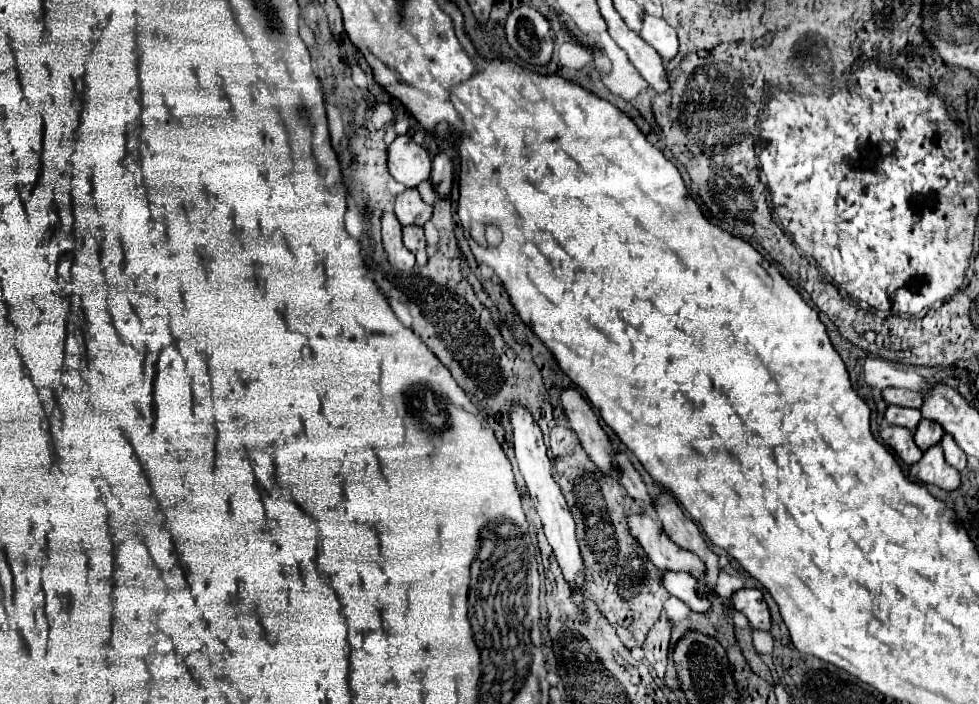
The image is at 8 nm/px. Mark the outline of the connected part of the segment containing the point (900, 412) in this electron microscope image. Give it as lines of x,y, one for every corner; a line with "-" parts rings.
887,406
885,422
893,426
905,426
915,430
921,420
921,412
917,408
903,408
903,406

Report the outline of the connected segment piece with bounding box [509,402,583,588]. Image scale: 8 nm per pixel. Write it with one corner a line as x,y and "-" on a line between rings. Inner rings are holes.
519,402
511,404
509,420
513,424
513,434
515,434
515,458
517,458
517,466
521,470
521,476
523,476
525,484
527,484
527,492
529,492
533,504
535,504
535,510
541,516
547,542
551,544
551,548
553,548
553,552
557,556
557,562
563,568
563,574
565,574
567,582
573,588
577,588
581,584
579,576
583,576
583,560
581,560
577,538
575,538
575,522
573,522
573,516
569,512
569,506
565,504
565,498
563,498
557,482
551,476
551,462
549,462
547,452
545,452
541,428
535,424
531,412
527,412
527,408
521,406

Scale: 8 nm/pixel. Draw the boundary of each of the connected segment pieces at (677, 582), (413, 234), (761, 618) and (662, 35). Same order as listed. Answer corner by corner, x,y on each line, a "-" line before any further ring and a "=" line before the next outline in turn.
665,572
661,576
663,586
671,596
677,596
683,600
691,610
695,612
707,612
709,600
705,588
687,572
=
405,226
403,228
403,244
415,254
417,266
427,264
427,250
425,250
425,232
421,226
=
741,588
731,596
733,608
737,612
743,612
751,624
753,630
769,630
771,628
771,616
769,608
763,600
763,594
757,588
=
645,14
641,38
659,52
659,56
663,58
663,62
673,60
673,56
677,54
677,34
661,18
655,18
655,16

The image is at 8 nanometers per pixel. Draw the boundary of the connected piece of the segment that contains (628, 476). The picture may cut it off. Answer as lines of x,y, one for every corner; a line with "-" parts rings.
617,454
617,466
621,468
621,476
619,482
625,486
625,490
633,496
633,500
641,500
641,502
649,502
653,504
653,498
647,492
647,486
643,484
639,472
633,468
633,464
629,462
629,458
625,454

